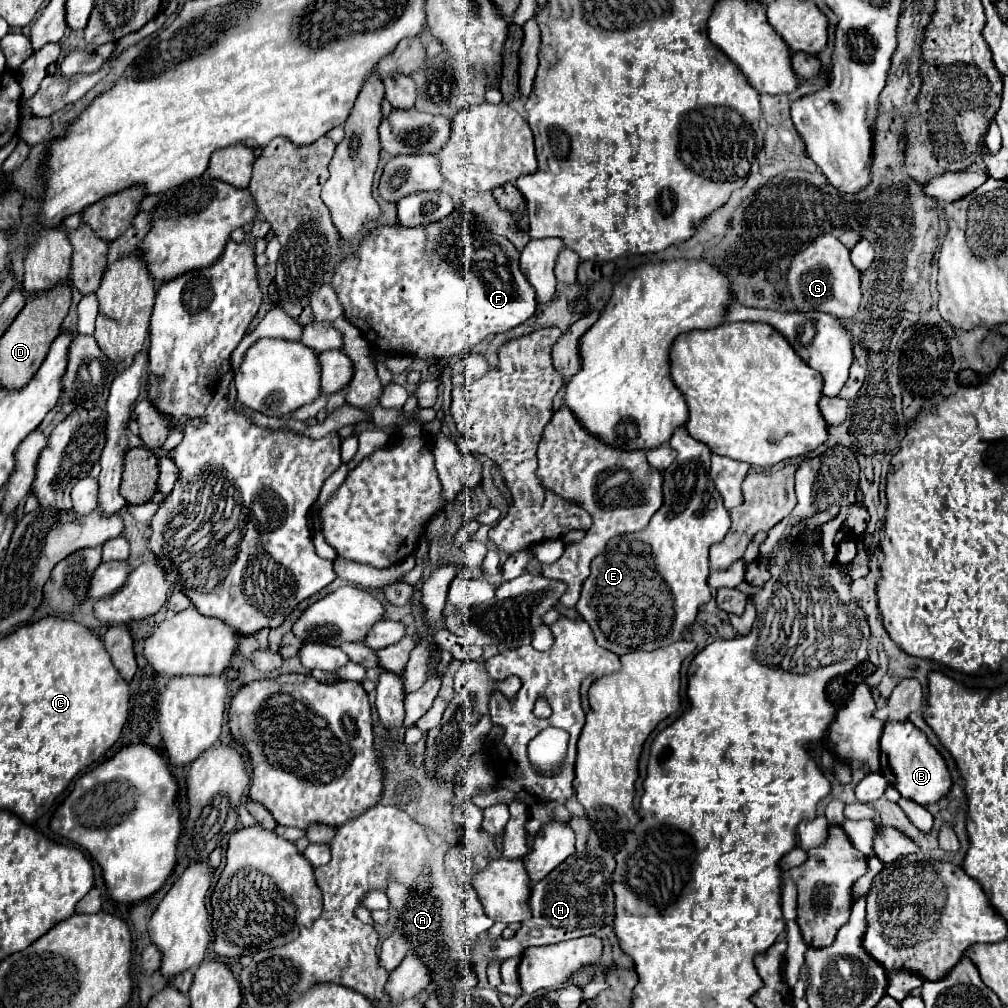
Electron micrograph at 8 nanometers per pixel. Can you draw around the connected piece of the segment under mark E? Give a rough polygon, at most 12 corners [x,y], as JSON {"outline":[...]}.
{"outline":[[669,444],[663,506],[591,562],[575,610],[615,654],[685,636],[731,526],[711,450]]}

